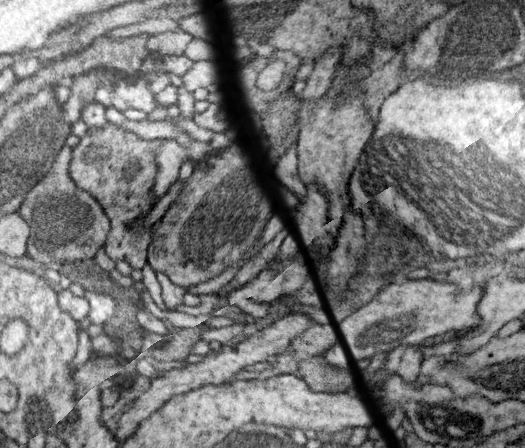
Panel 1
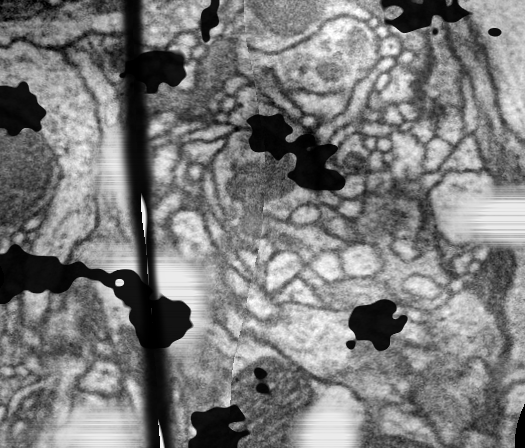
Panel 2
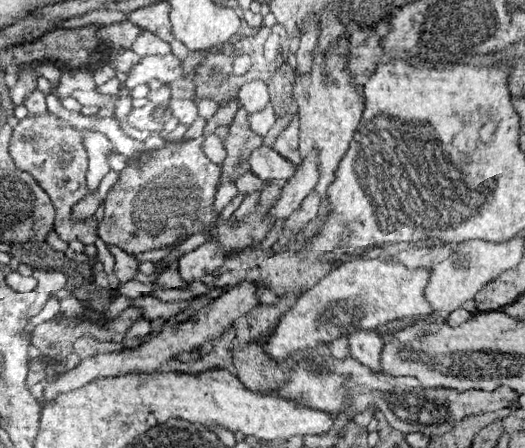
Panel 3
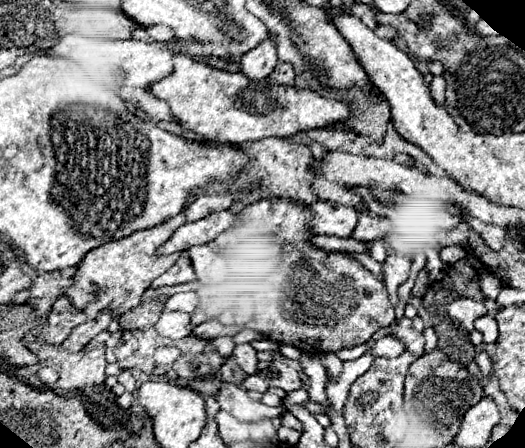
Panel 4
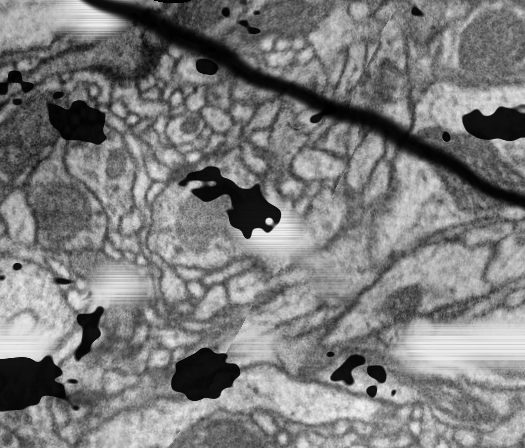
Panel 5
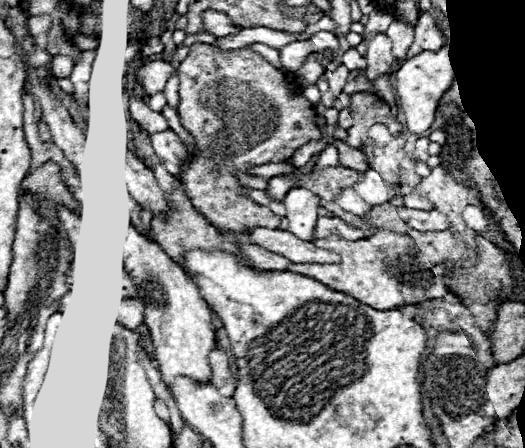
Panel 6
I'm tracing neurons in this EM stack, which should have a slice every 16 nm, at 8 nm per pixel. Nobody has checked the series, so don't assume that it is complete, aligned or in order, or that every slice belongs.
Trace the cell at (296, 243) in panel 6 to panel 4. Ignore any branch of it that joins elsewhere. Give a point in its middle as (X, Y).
(189, 234)

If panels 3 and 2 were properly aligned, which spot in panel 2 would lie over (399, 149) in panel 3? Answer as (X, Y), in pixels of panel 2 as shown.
(278, 411)

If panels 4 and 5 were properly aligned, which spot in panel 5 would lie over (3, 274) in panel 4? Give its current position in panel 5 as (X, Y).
(458, 58)

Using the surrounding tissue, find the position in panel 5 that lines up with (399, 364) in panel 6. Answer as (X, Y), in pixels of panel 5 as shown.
(470, 103)

